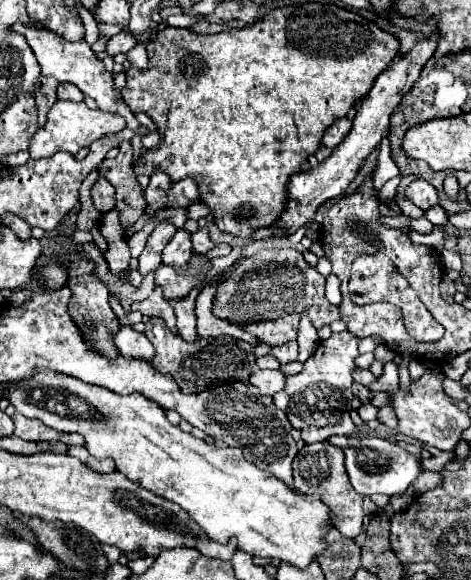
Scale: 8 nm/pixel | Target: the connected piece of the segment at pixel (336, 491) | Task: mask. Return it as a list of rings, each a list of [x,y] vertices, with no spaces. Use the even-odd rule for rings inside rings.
[[[329,442],[303,446],[293,460],[293,480],[295,480],[297,492],[301,492],[301,494],[317,492],[321,496],[321,500],[331,508],[333,526],[343,536],[355,538],[361,532],[363,516],[365,516],[363,514],[363,496],[357,494],[349,482],[349,476],[345,470],[345,454],[339,446],[333,446]]]

